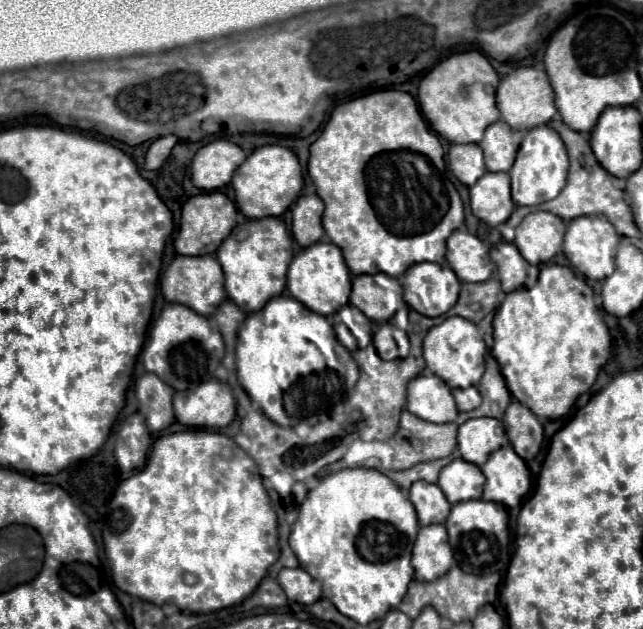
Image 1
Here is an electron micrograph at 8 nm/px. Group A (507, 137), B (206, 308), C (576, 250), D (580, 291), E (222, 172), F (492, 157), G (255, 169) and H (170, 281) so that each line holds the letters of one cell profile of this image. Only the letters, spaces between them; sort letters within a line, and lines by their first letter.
A F
B H
C
D
E
G

